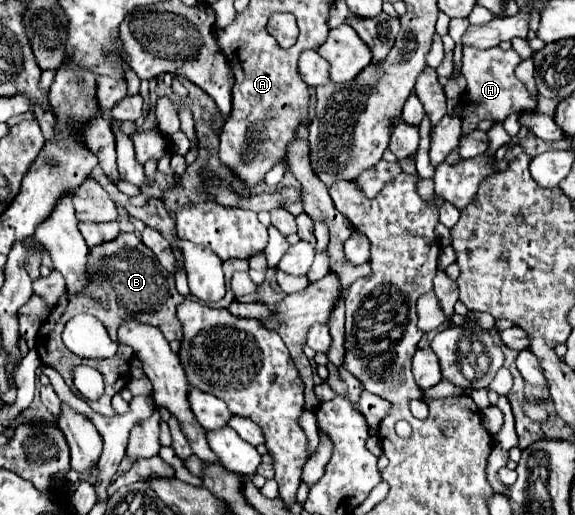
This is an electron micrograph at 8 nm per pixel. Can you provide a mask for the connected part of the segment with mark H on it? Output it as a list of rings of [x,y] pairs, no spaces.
[[[473,46],[463,48],[461,72],[467,80],[467,92],[463,94],[463,134],[471,132],[479,120],[505,120],[509,114],[521,112],[523,108],[537,108],[537,96],[515,76],[515,66],[521,56],[515,50],[503,52],[499,46],[479,50]]]

